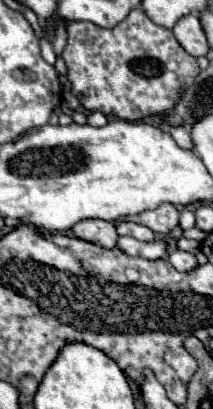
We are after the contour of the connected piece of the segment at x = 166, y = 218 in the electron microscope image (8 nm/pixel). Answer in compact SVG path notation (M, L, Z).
M161 204L155 210L147 210L137 214L135 218L121 218L121 220L139 220L139 224L151 228L155 234L163 234L167 236L179 222L179 210L173 204Z

